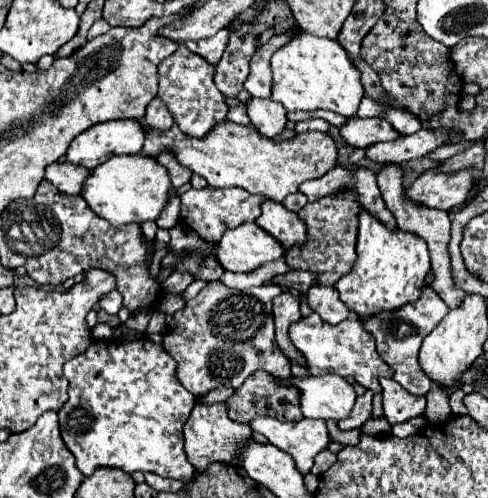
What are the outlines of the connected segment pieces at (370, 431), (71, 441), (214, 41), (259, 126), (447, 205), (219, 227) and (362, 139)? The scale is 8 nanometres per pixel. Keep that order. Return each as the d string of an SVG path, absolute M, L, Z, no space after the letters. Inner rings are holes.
M378 418L378 420L368 420L361 427L362 433L370 436L388 436L390 434L390 424L384 420L384 418Z
M142 336L134 342L116 342L116 340L94 340L90 348L64 364L64 374L70 382L68 402L58 412L60 436L64 446L74 454L76 468L90 476L96 468L112 466L122 468L124 472L152 472L164 478L174 478L190 482L194 478L194 466L186 460L182 426L186 416L196 404L196 396L180 386L176 380L176 362L168 356L162 344L150 342Z
M222 28L220 32L216 32L212 38L204 38L204 40L196 40L196 42L186 42L186 46L198 54L204 56L204 60L208 60L208 64L218 64L224 48L228 44L228 30Z
M250 98L246 108L248 108L248 118L250 118L252 126L262 136L276 138L284 130L284 124L288 122L286 110L270 98L266 98L266 100L264 98Z
M428 170L416 178L406 192L410 200L416 200L416 204L436 210L450 210L466 200L472 186L472 170L460 170L456 174L436 174Z
M202 188L202 190L188 190L182 194L182 212L180 218L186 228L196 232L202 240L208 240L210 244L216 244L220 236L228 228L236 228L244 222L256 222L260 216L260 204L264 202L264 196L256 196L250 192L244 192L242 188Z
M352 116L340 126L340 136L352 148L366 148L376 142L396 140L400 134L384 118L358 118Z

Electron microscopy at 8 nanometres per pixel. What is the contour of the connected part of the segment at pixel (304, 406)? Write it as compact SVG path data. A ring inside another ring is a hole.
M332 372L306 378L282 378L278 380L284 386L294 386L300 392L300 410L304 418L322 418L322 420L342 420L354 406L356 392L352 384Z

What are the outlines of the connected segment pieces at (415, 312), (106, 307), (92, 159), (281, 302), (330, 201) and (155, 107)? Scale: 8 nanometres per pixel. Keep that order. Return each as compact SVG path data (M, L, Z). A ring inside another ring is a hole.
M426 288L424 292L428 292L428 296L422 294L420 300L410 302L410 304L406 304L404 308L400 308L396 312L380 312L374 318L370 318L368 322L364 322L364 328L376 340L376 350L378 350L380 358L384 362L388 362L388 366L394 370L394 376L392 378L402 388L406 388L410 394L416 394L416 396L424 396L432 388L430 378L422 372L422 368L418 364L420 344L432 332L432 328L436 328L436 324L440 324L440 320L450 310L444 304L444 300L440 300L440 296L436 292L432 292L432 288Z
M112 290L112 292L104 294L100 298L100 306L108 314L118 314L118 310L122 308L122 296L120 296L120 292L118 290Z
M116 120L88 128L70 144L66 160L88 170L116 154L138 154L144 144L144 130L138 120Z
M282 292L280 296L276 296L276 300L272 300L272 314L274 314L276 342L278 342L280 350L290 360L296 360L298 364L304 366L306 364L304 358L300 358L300 352L296 352L296 348L290 344L290 338L288 338L288 326L302 318L300 306L298 306L298 298L294 298L290 292Z
M346 188L344 192L336 192L336 196L324 196L322 200L308 202L300 212L300 220L308 226L308 242L300 248L292 248L286 252L288 262L308 262L308 266L320 266L314 270L318 274L318 284L334 286L344 272L348 272L356 260L356 216L360 214L360 204L356 204L356 192L352 188ZM320 250L320 252L318 252Z
M154 98L150 104L148 104L148 110L146 110L146 116L144 116L144 122L156 130L168 130L172 124L174 124L174 118L170 114L170 110L164 106L164 102L160 98Z

